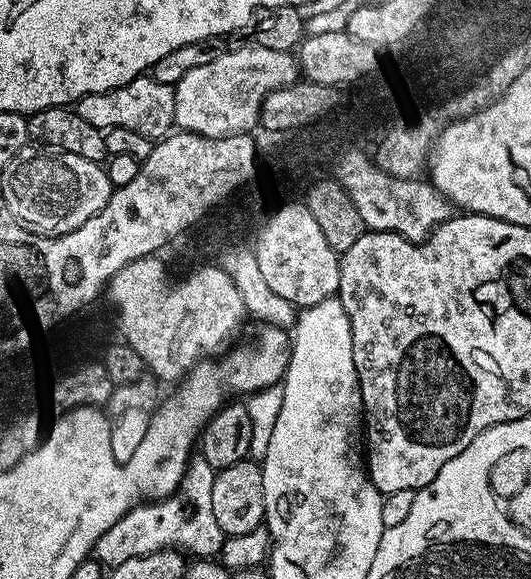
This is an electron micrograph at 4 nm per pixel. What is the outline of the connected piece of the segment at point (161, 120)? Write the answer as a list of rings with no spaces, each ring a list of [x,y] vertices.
[[[148,74],[132,79],[127,85],[105,91],[102,95],[84,95],[77,100],[75,110],[87,125],[95,125],[102,133],[118,127],[135,129],[143,137],[160,141],[170,134],[175,127],[175,93],[174,84],[160,83]]]

